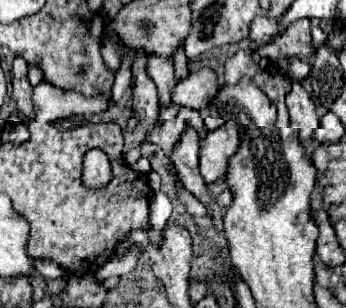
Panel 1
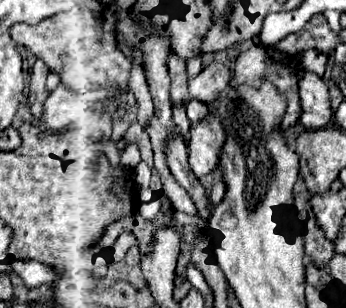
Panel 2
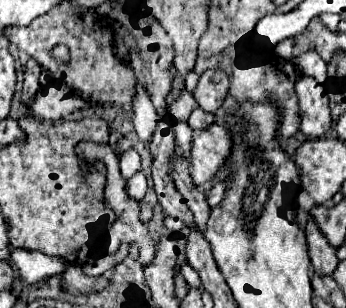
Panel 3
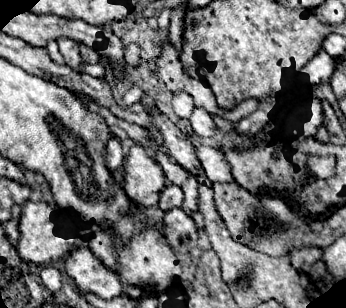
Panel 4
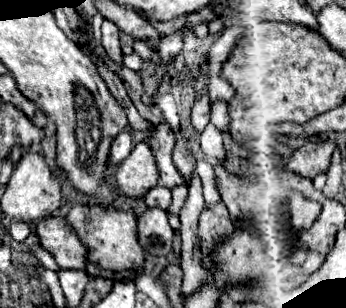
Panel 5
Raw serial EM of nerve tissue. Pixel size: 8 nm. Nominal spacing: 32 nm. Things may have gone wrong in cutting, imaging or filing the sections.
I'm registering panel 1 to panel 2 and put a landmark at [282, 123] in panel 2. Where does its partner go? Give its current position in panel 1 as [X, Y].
[295, 136]

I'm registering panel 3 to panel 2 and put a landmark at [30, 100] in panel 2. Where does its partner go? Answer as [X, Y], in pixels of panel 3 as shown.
[26, 92]

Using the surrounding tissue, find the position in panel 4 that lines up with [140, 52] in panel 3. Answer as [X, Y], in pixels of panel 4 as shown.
[261, 216]

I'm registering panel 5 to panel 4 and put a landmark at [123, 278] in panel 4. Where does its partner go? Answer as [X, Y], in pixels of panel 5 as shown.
[85, 254]

